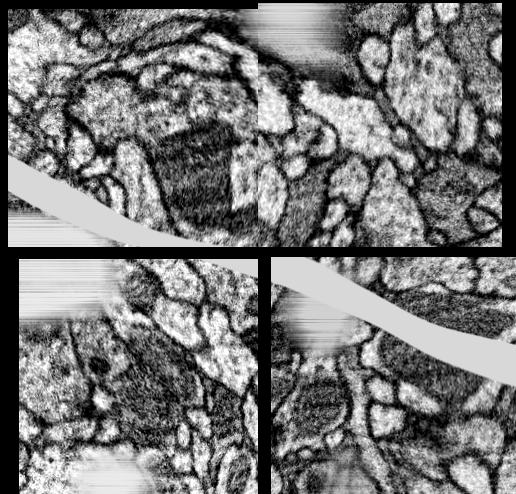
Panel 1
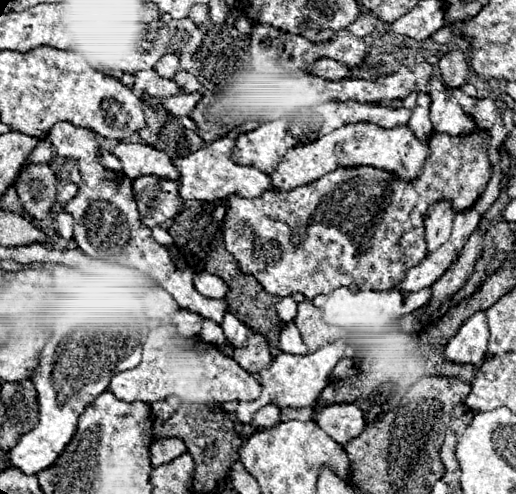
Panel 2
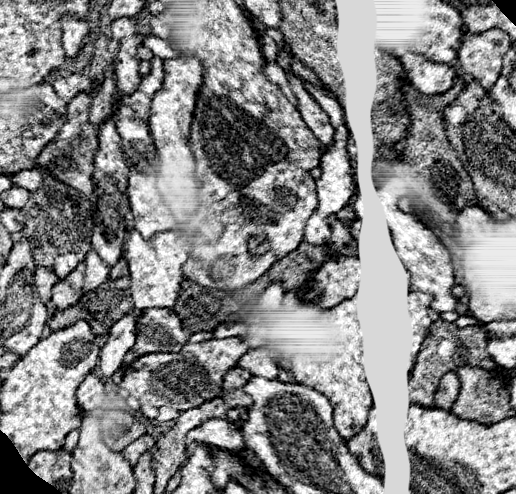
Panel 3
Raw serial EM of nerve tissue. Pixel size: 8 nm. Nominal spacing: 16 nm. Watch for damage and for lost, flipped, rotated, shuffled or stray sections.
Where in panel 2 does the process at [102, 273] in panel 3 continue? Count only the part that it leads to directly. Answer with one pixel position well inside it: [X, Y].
[179, 105]

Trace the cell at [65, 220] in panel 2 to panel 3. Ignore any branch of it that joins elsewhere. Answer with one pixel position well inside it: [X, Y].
[167, 415]

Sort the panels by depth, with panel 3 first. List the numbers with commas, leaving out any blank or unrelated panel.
3, 1, 2

